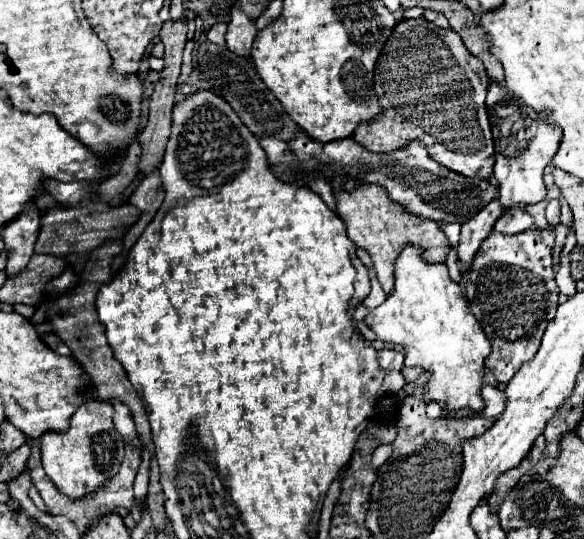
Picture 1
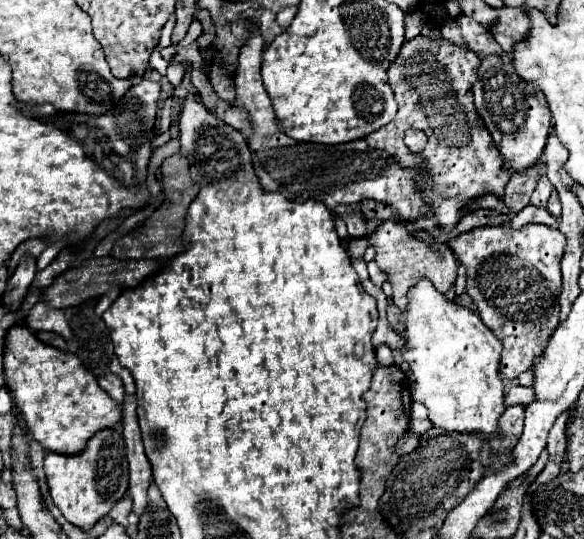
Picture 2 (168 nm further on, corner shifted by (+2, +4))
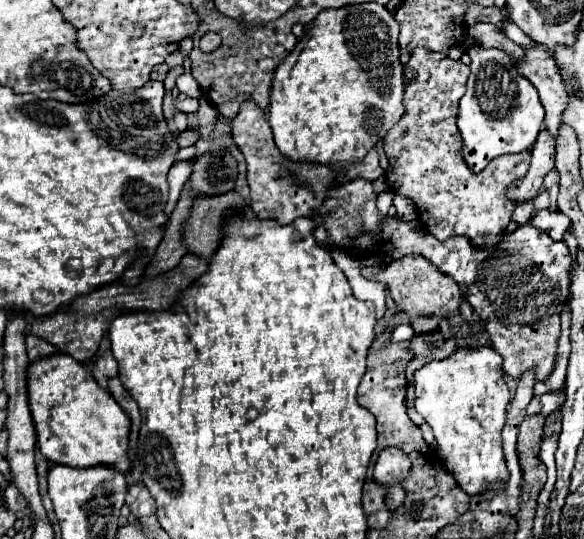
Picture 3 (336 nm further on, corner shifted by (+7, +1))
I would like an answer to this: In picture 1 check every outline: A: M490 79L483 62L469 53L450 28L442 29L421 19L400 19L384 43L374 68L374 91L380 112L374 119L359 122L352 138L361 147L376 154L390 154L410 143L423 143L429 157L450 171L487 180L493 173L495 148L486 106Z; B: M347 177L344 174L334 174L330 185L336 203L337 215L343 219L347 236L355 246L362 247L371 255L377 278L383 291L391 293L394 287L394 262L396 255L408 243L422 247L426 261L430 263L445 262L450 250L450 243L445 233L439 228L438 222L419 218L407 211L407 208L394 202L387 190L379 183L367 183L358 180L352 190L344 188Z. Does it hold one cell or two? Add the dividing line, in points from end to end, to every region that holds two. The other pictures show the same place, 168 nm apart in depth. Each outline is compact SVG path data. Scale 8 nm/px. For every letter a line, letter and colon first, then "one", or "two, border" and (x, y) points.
A: one
B: one

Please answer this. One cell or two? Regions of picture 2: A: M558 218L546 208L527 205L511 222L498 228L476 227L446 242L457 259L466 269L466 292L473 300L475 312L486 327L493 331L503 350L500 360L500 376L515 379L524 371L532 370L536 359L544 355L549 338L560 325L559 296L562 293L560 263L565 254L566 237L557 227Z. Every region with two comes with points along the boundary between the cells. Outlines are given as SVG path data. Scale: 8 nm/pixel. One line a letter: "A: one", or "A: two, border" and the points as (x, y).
A: two, border (509, 223), (512, 228), (518, 228), (529, 223), (556, 226)

